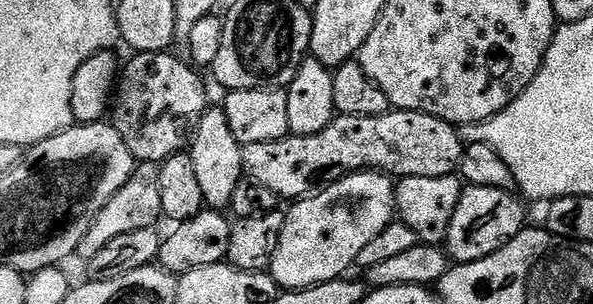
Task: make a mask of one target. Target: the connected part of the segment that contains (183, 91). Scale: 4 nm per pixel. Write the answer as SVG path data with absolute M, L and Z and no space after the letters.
M167 50L131 55L118 77L112 101L112 123L128 150L132 150L135 161L143 164L161 165L177 152L186 152L208 107L203 73L172 53Z

